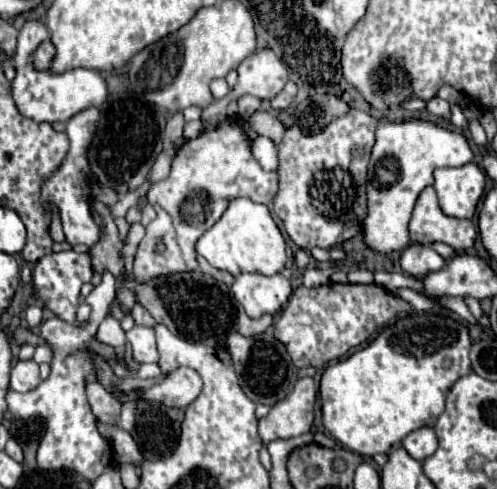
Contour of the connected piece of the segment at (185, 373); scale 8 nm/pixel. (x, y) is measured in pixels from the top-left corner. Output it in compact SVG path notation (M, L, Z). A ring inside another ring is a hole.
M181 366L145 390L143 396L153 402L165 402L165 406L171 408L187 408L201 394L201 386L201 376L193 368Z

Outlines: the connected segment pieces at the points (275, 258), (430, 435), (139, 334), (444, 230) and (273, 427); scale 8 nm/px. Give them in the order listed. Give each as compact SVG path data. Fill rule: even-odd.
M249 198L231 200L229 208L221 216L221 220L211 226L195 244L197 254L207 258L207 262L219 270L225 270L233 276L239 272L261 272L261 274L277 274L285 266L285 240L273 222L269 208L265 204L257 204Z
M421 426L419 430L413 430L411 434L405 436L403 448L415 458L415 460L425 460L437 450L437 434L433 426Z
M135 326L127 332L127 340L133 346L133 360L137 364L141 362L157 362L157 342L155 342L155 330L149 326Z
M427 186L415 204L409 222L411 242L431 244L443 242L453 250L467 250L477 238L477 230L471 220L459 220L443 214L433 186Z
M299 378L291 390L291 394L277 402L271 412L259 420L259 436L265 444L277 438L295 438L311 430L313 424L313 408L315 408L317 388L313 378Z

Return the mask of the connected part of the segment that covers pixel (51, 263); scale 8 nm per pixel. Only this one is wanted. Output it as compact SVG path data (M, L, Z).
M59 252L59 254L47 254L43 256L35 270L33 270L33 290L37 300L51 310L57 318L73 324L73 326L85 326L87 322L77 320L77 308L79 308L79 296L81 296L81 286L85 282L91 282L93 278L93 266L91 266L91 256L89 252Z

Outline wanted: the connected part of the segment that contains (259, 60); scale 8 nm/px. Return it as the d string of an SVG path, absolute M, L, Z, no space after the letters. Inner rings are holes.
M263 48L261 52L255 52L245 58L239 64L237 72L239 80L231 90L235 100L245 94L257 96L261 100L271 100L283 90L285 82L289 80L285 64L275 56L271 48Z

